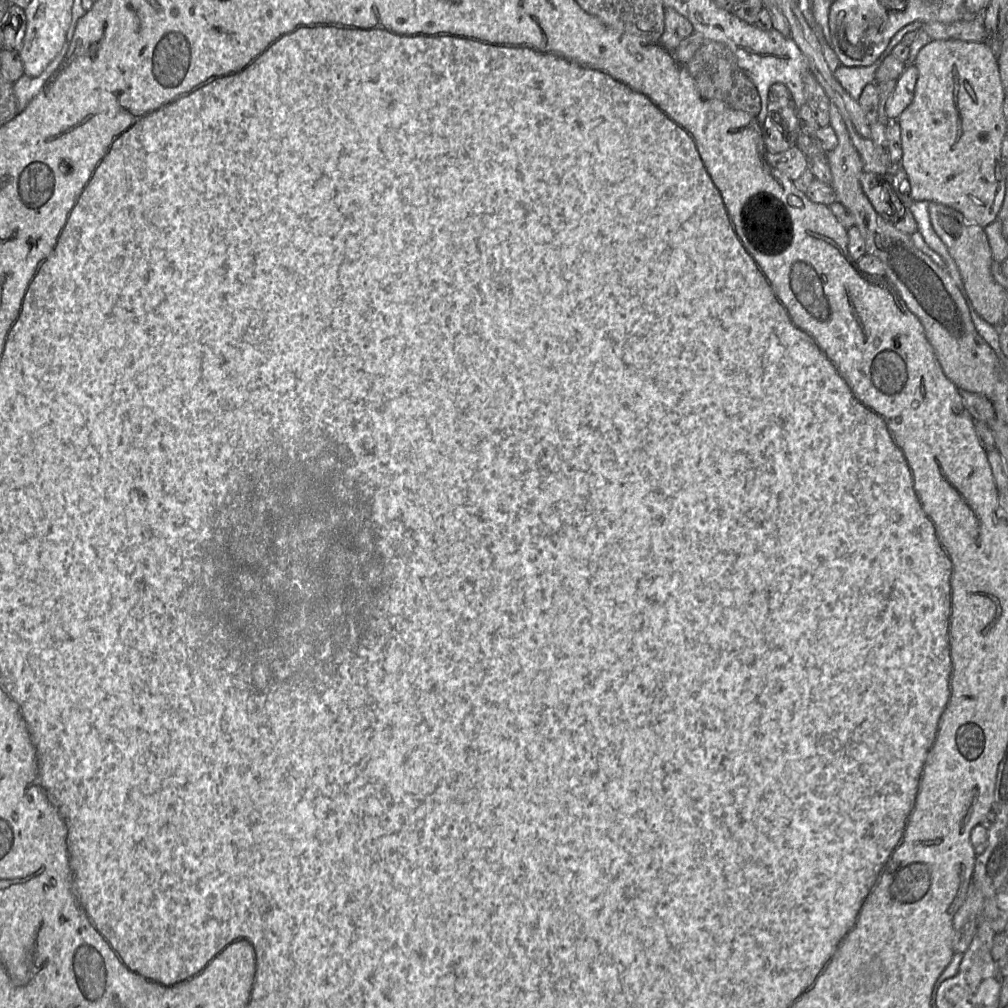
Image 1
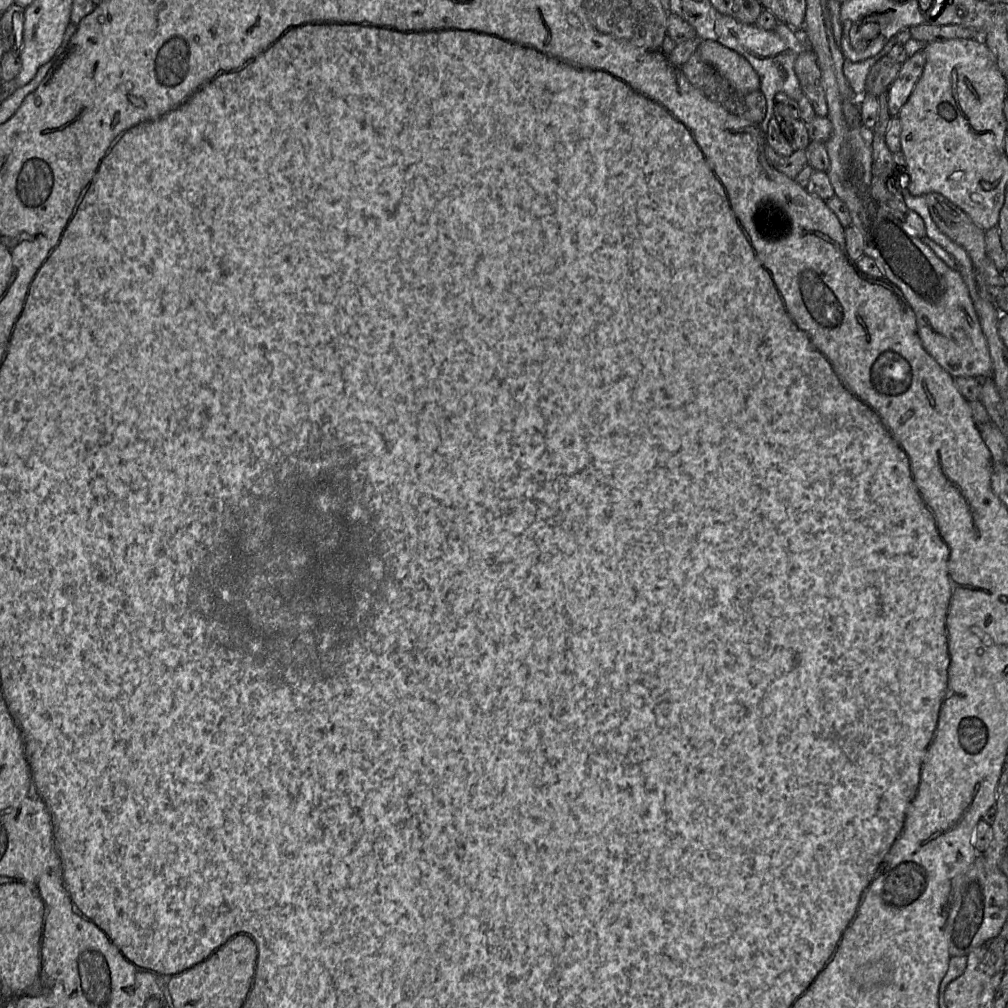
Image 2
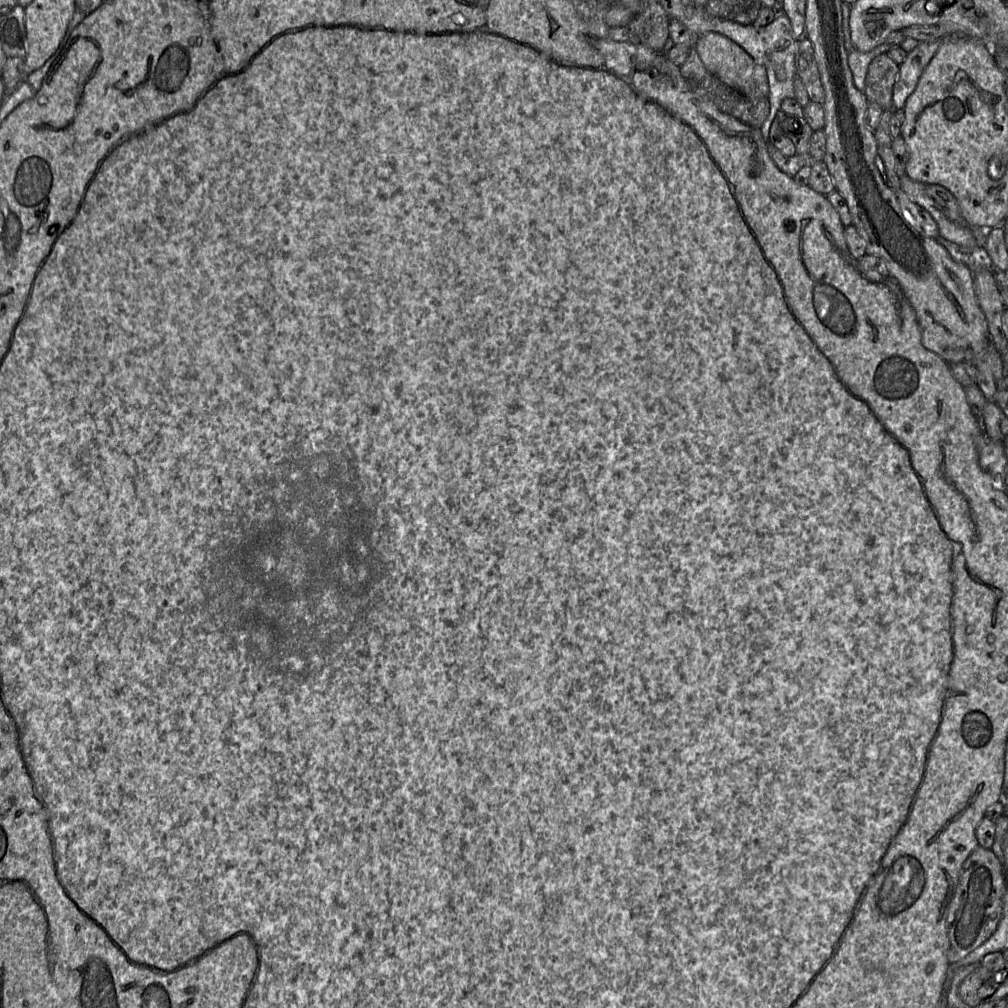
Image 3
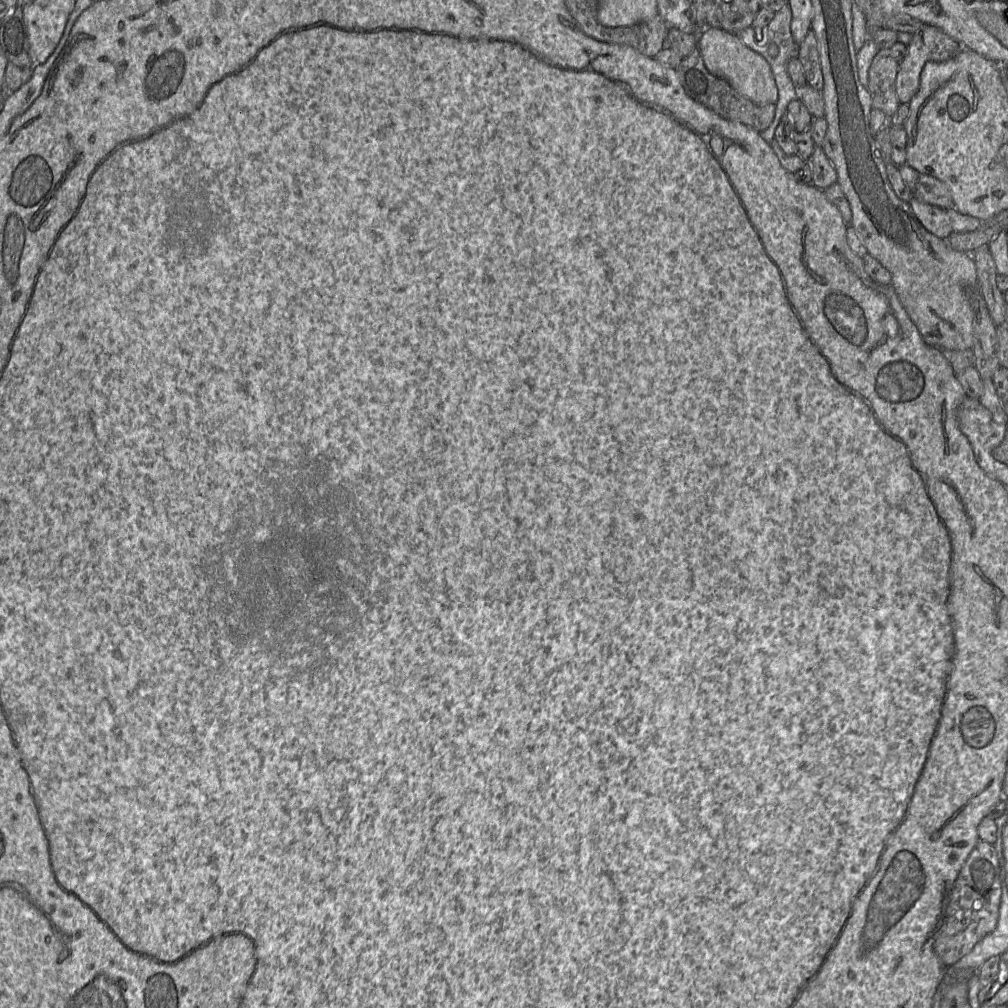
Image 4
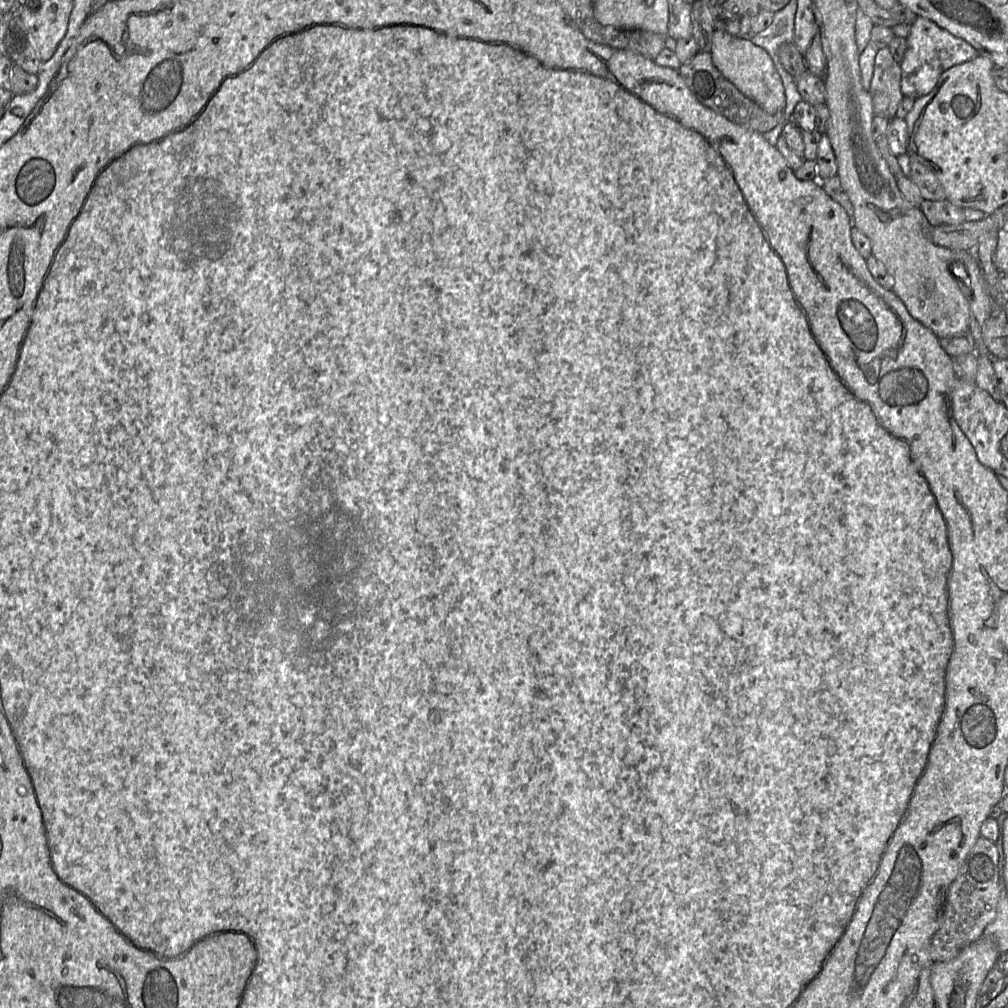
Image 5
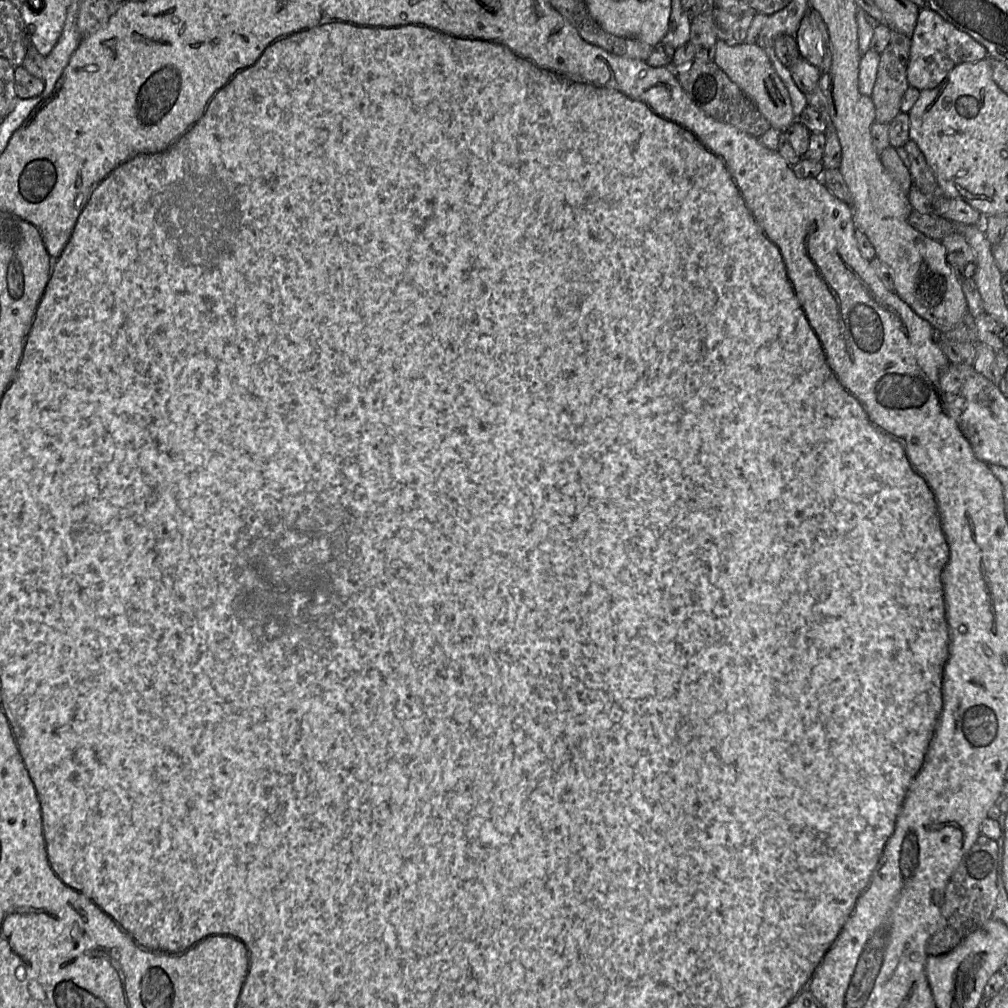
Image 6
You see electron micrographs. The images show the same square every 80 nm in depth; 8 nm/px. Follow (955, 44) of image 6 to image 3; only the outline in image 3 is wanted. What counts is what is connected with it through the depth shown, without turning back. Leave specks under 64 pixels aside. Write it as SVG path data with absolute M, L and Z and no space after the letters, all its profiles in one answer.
M943 40L920 42L908 53L905 61L900 65L893 87L893 107L900 110L905 107L909 96L915 91L925 68L936 55Z

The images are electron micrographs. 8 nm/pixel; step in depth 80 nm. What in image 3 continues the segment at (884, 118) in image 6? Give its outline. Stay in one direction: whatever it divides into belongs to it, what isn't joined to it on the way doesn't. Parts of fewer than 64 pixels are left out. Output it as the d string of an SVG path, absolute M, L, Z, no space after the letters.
M887 53L872 61L868 68L864 90L869 103L876 103L883 110L896 111L893 107L893 87L899 69L900 66Z

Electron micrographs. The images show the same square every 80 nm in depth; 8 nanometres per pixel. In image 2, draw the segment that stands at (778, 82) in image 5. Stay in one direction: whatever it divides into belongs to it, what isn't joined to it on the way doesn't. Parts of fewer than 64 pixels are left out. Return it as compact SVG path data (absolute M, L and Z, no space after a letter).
M702 40L698 51L702 60L716 69L738 91L760 91L760 78L757 72L737 52L713 40Z

